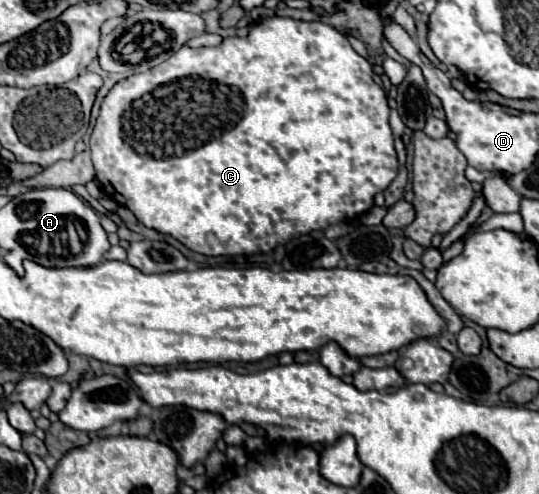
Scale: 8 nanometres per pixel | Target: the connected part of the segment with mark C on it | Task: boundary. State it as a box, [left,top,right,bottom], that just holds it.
[89,16,399,256]

